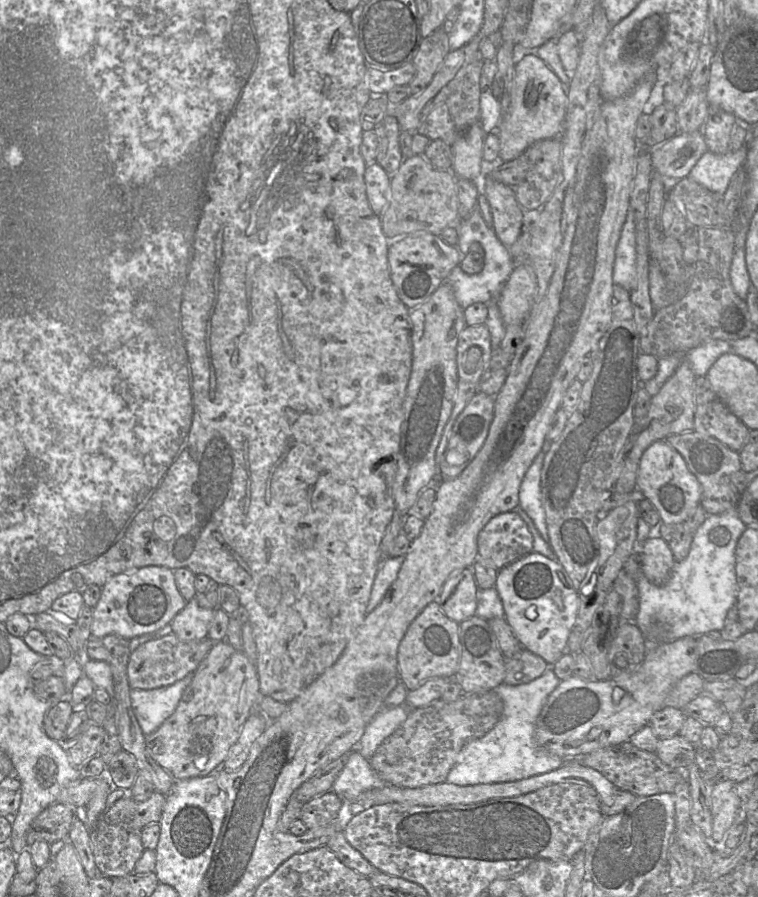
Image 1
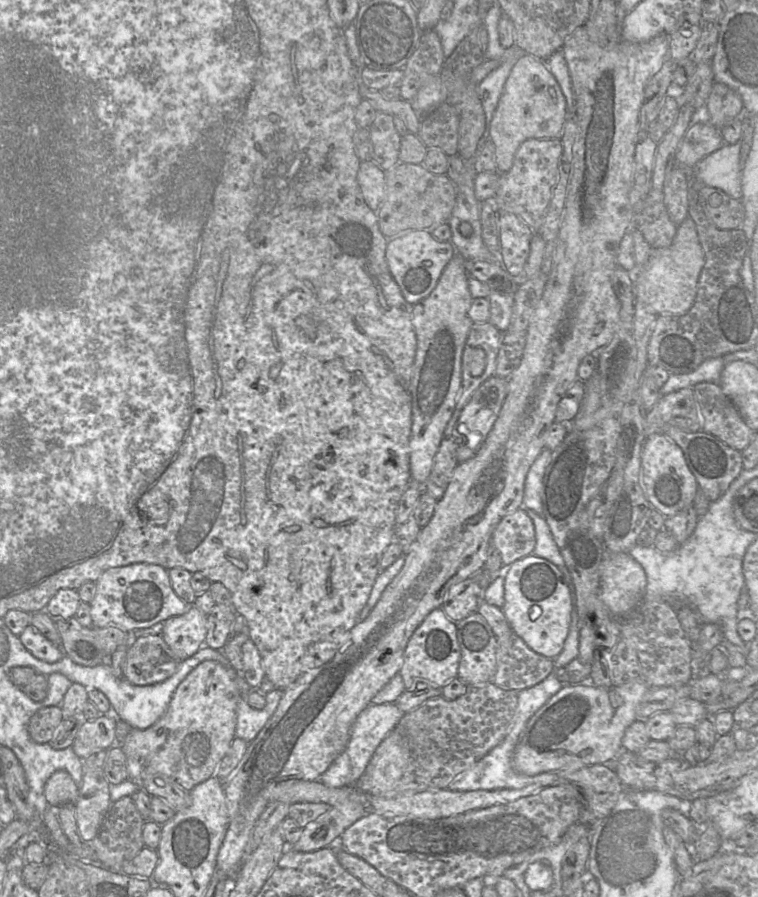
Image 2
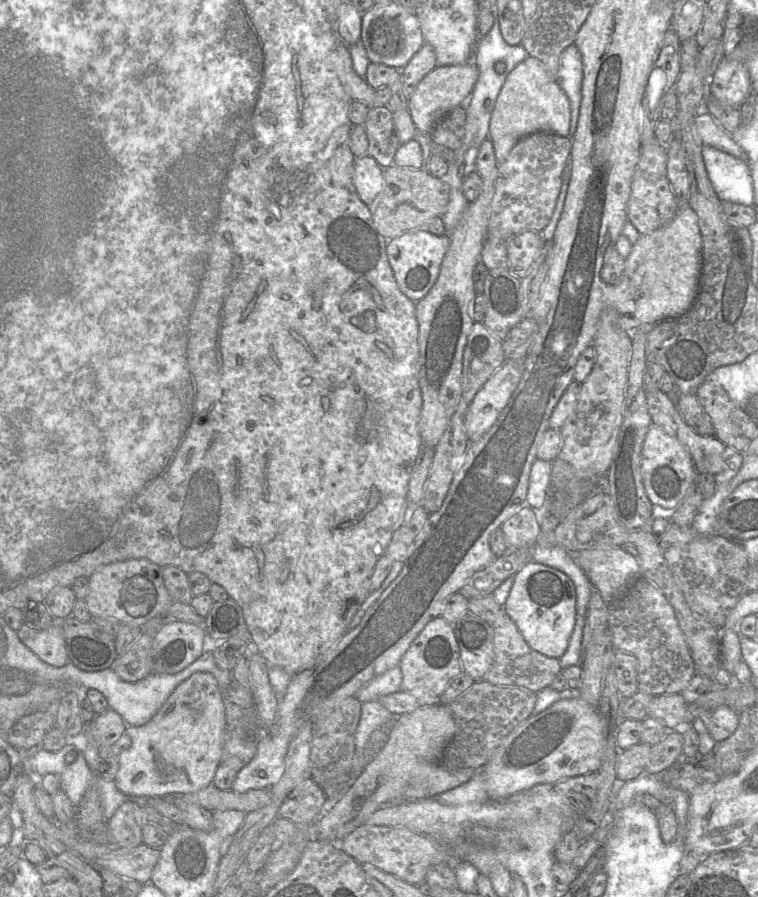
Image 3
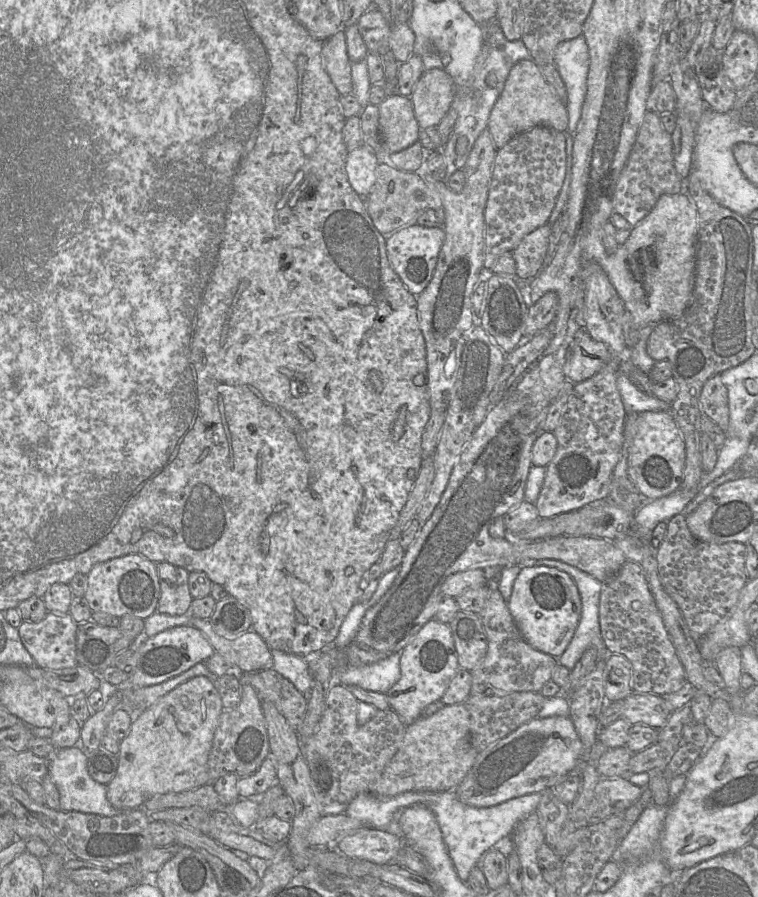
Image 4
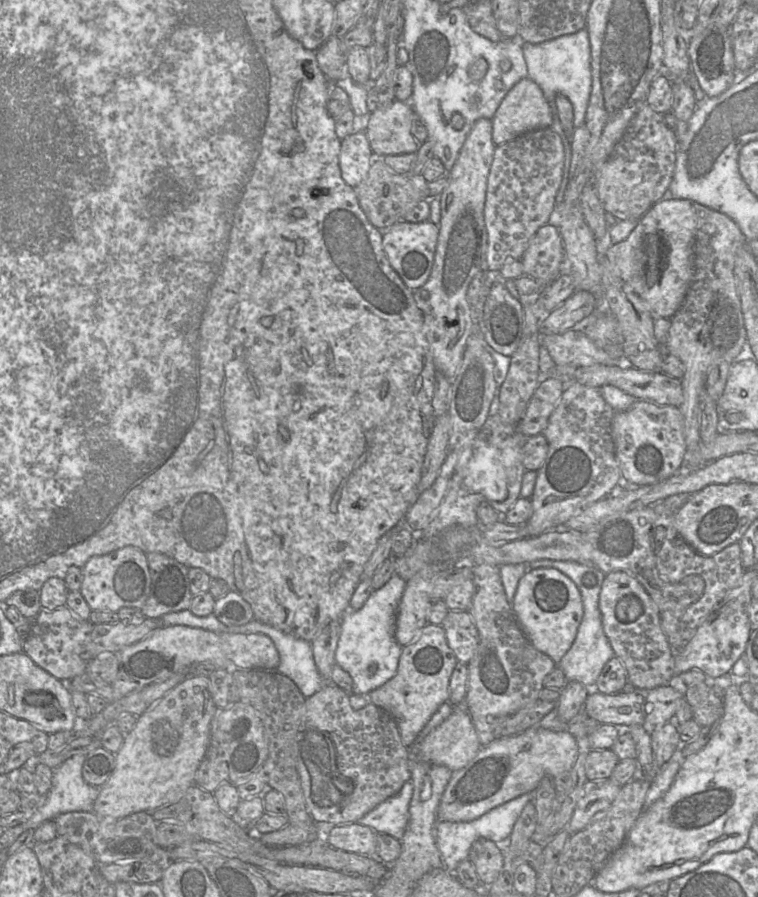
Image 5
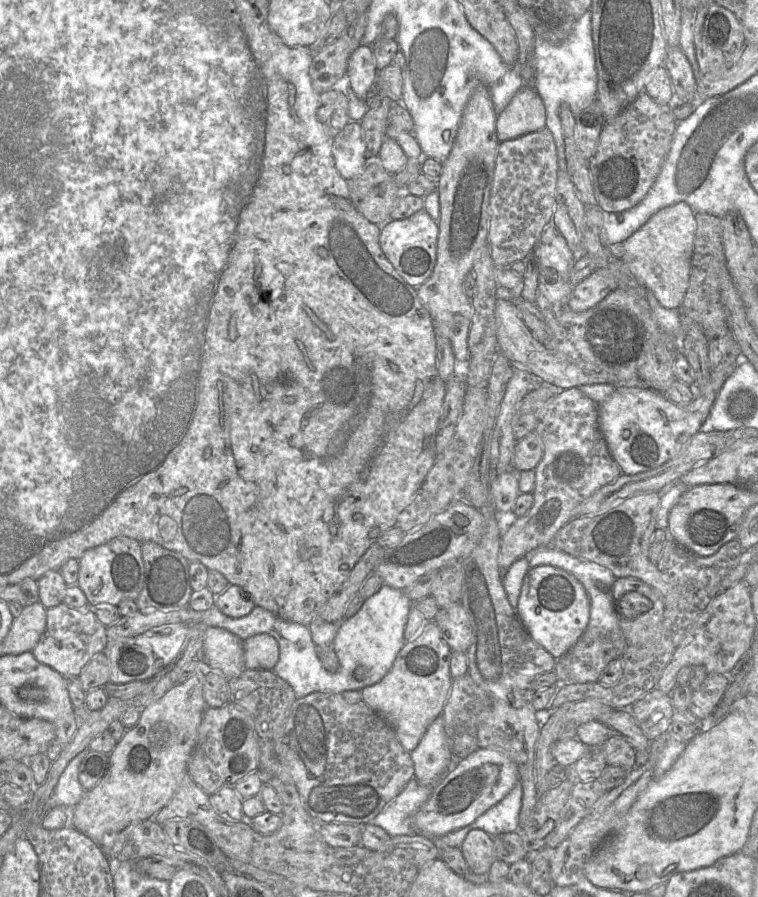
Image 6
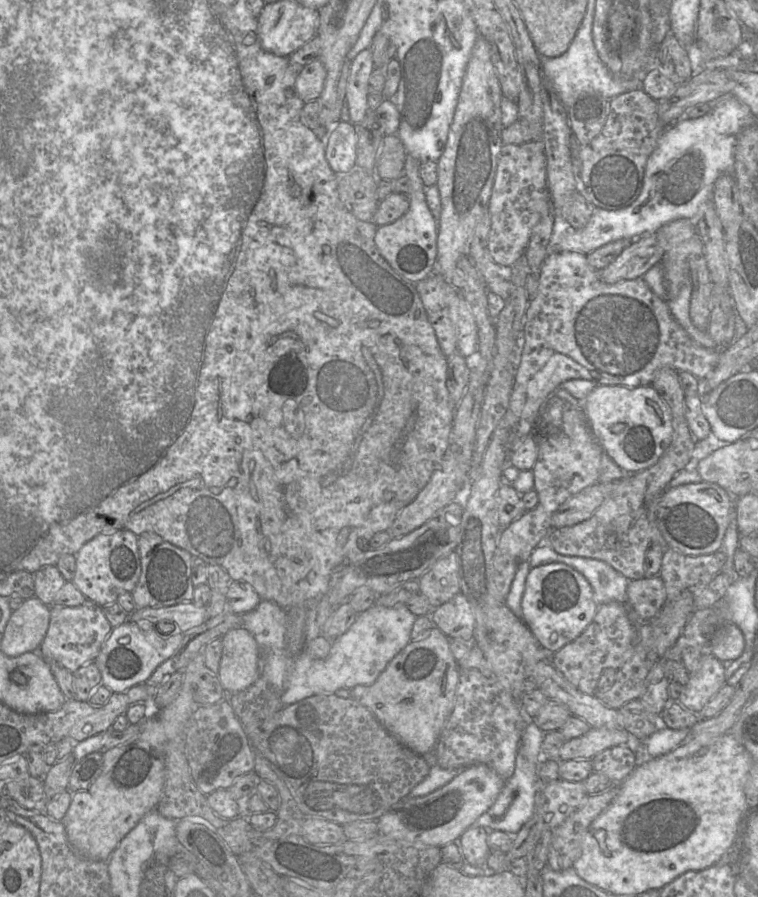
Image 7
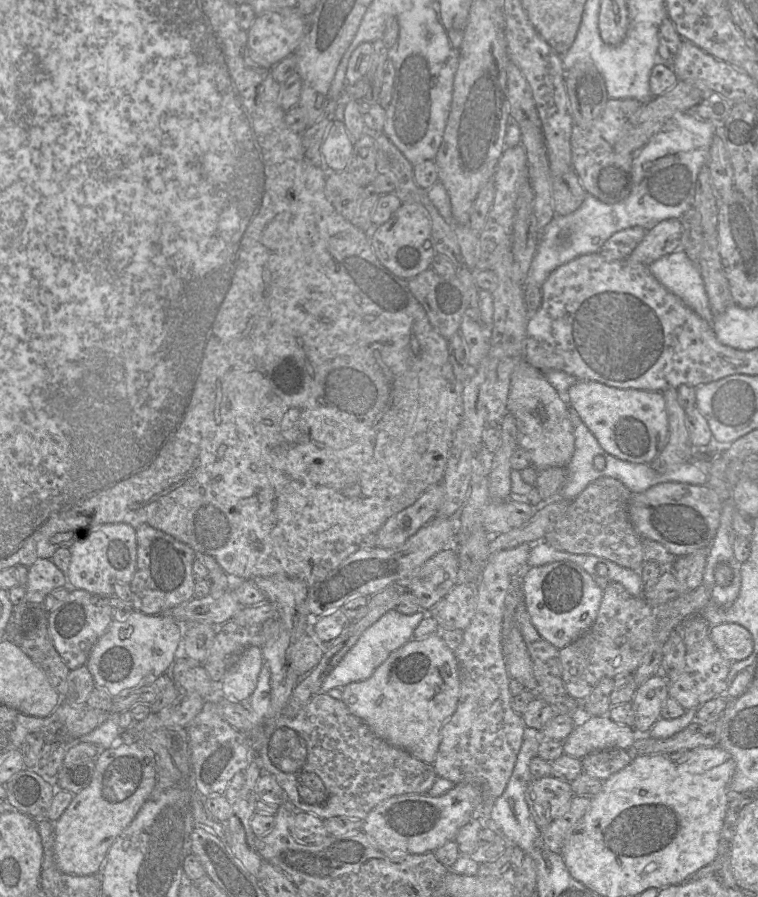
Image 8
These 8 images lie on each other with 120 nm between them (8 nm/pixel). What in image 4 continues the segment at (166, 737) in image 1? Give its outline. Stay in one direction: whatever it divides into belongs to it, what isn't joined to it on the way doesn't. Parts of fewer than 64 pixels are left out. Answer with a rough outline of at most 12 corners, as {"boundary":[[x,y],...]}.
{"boundary":[[195,676],[134,714],[110,804],[207,784],[223,710]]}

